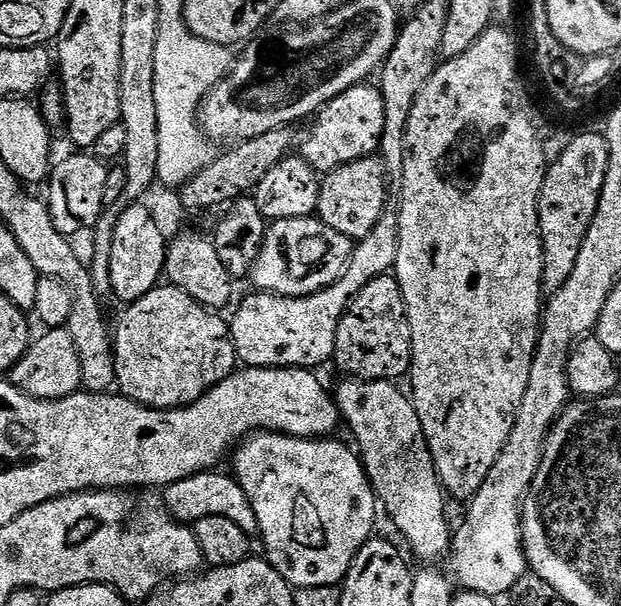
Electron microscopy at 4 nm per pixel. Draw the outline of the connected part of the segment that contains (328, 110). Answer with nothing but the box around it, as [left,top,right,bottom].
[298,83,386,175]

